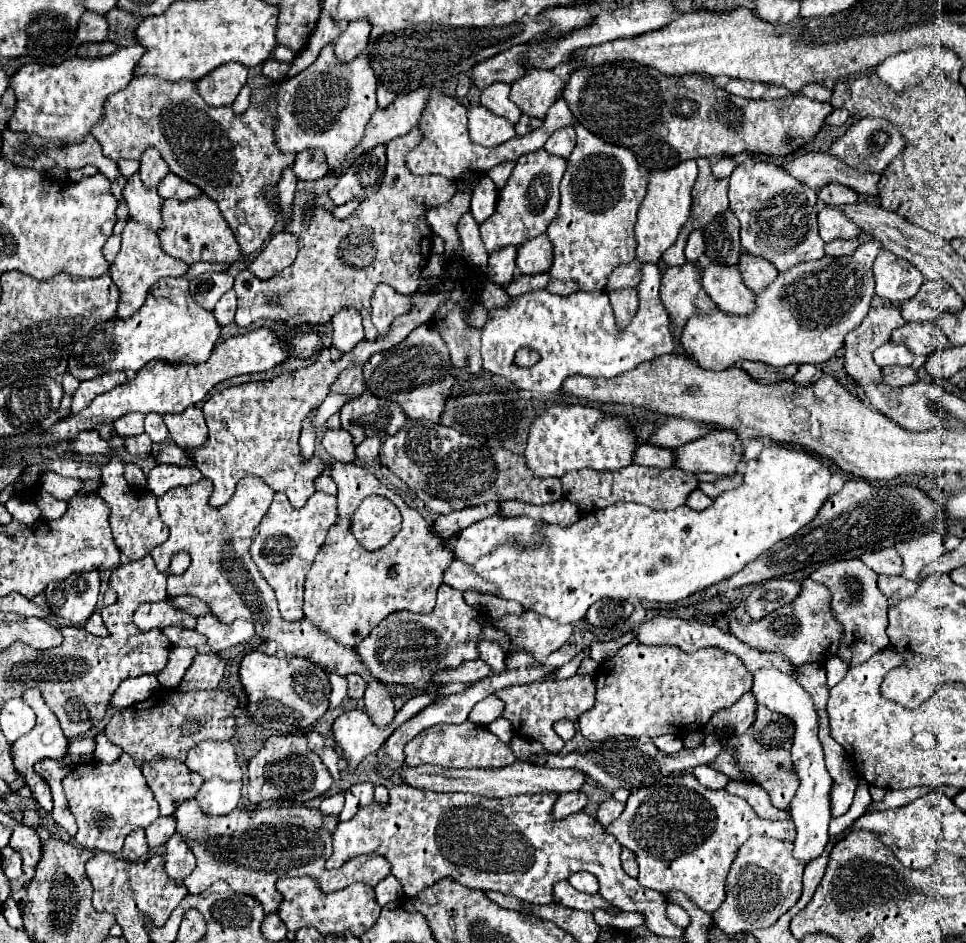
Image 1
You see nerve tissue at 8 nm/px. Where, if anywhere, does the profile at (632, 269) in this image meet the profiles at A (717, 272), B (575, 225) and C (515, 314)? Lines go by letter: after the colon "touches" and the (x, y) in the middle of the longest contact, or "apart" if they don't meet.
A: apart
B: touches (615, 268)
C: touches (640, 274)

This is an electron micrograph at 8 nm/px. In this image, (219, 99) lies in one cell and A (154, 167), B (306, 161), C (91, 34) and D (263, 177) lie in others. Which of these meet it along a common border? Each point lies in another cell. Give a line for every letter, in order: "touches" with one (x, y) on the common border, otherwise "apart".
A: apart
B: apart
C: apart
D: touches (207, 102)

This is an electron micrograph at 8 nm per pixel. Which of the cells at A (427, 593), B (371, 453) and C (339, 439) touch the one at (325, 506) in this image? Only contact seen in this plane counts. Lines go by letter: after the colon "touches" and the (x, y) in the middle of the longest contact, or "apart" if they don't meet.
A: touches (317, 553)
B: apart
C: apart

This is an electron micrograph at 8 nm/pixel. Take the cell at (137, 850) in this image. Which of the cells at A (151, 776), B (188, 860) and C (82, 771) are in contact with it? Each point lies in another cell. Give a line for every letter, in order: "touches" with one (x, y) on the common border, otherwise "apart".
A: apart
B: apart
C: touches (127, 835)

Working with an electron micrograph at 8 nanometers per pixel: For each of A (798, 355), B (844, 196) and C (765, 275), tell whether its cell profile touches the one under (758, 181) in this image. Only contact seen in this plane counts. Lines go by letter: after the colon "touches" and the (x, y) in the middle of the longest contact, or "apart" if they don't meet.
A: touches (802, 262)
B: touches (817, 198)
C: touches (762, 258)

